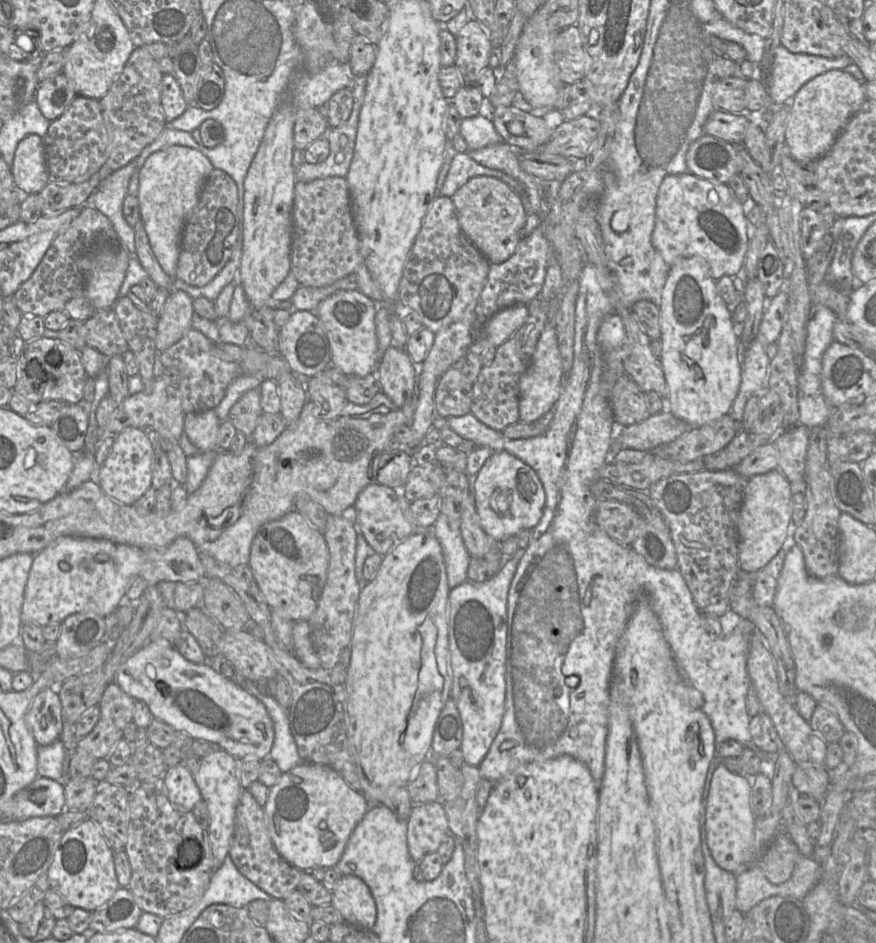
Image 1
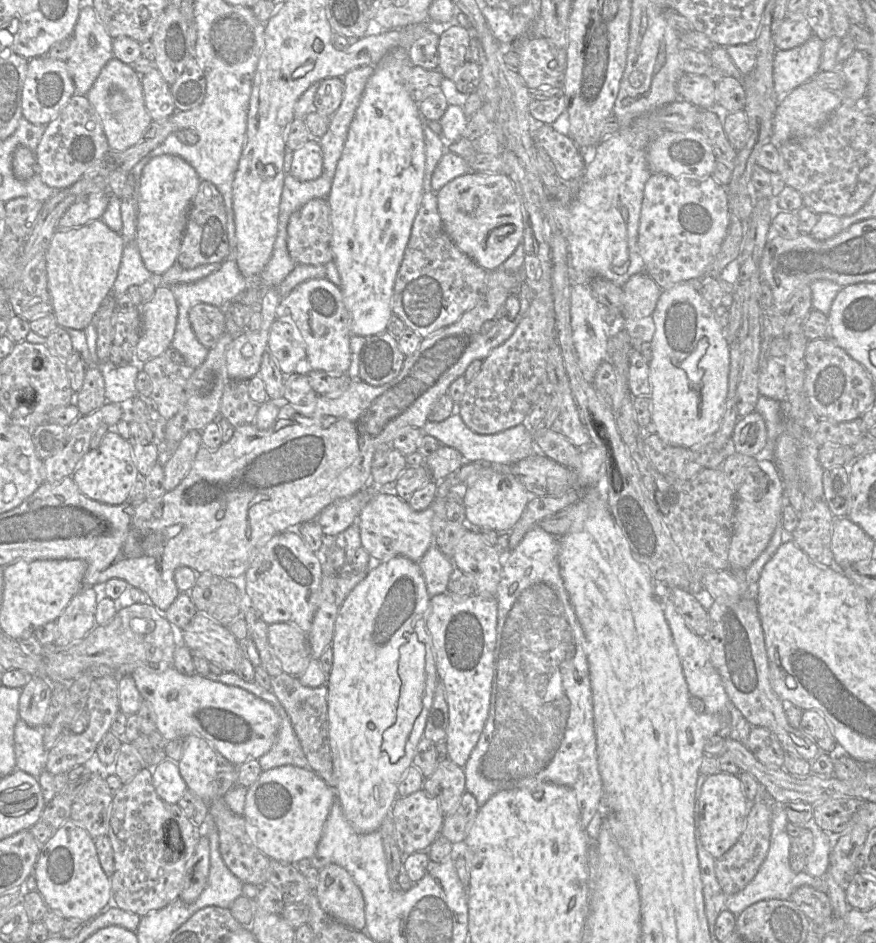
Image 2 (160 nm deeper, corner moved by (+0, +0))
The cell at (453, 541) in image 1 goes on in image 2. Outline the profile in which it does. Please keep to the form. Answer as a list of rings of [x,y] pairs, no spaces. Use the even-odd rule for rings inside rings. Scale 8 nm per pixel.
[[[433,544],[417,563],[430,597],[447,592],[448,581],[454,569],[449,557]]]

